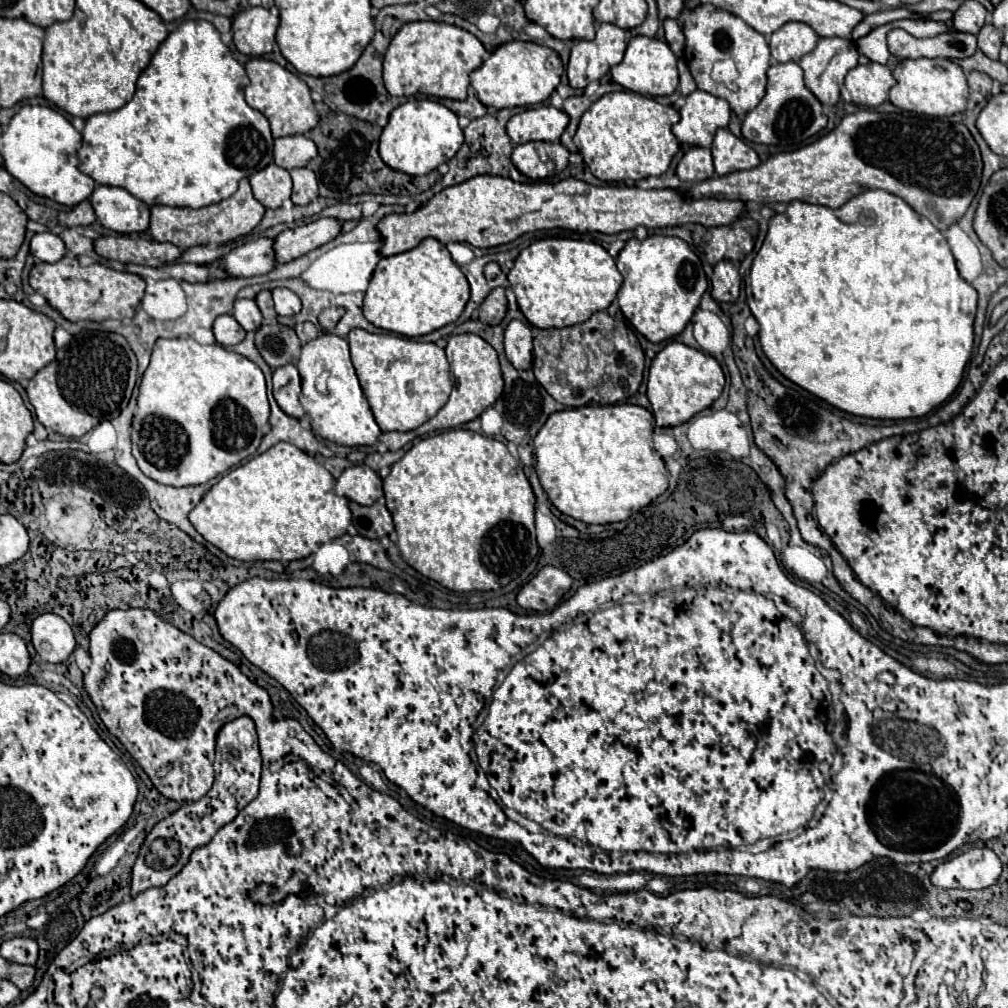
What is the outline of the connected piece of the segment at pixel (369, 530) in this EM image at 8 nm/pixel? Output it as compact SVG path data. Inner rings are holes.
M350 502L350 510L354 516L354 526L360 536L364 538L382 538L394 532L392 516L388 508L380 502L372 506L360 506L356 502Z

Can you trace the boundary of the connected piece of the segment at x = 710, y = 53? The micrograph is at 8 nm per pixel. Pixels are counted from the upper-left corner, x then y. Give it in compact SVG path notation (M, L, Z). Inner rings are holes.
M702 4L698 8L694 8L690 12L690 16L684 22L684 36L686 36L686 46L684 46L684 60L696 80L698 90L710 92L712 96L720 96L724 100L728 100L732 112L736 116L744 116L750 110L756 108L756 104L762 100L764 90L766 90L766 70L770 66L770 48L764 40L762 34L758 34L756 30L752 30L742 18L726 12L726 10L718 10L710 4ZM732 58L736 62L738 68L738 90L732 92L728 90L724 84L714 82L710 78L712 66L718 60L726 60Z

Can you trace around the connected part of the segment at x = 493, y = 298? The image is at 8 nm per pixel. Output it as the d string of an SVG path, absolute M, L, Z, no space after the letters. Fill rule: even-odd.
M494 288L486 300L482 302L480 310L480 322L484 324L500 324L506 316L506 292L504 288Z

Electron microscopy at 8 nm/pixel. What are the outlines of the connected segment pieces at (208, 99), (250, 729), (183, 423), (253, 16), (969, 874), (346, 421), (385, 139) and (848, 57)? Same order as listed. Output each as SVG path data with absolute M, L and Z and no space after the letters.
M188 20L180 24L158 46L150 64L140 74L134 98L118 110L100 112L86 120L82 130L84 144L78 150L80 172L100 186L126 188L150 206L204 208L230 198L242 178L272 162L270 124L264 114L246 104L244 88L248 84L244 66L232 58L230 48L222 44L220 32L210 22Z
M240 716L232 722L226 722L216 736L216 780L212 790L196 802L184 804L180 810L158 822L152 832L146 836L138 860L132 870L132 896L152 888L164 886L172 876L176 876L190 860L190 854L206 846L214 834L232 822L236 814L256 798L258 780L261 777L262 759L258 750L256 726L250 716Z
M158 338L152 360L140 382L138 408L132 420L132 454L140 470L160 484L204 484L256 452L268 416L270 406L265 376L254 362L220 344L204 346L194 338Z
M246 8L232 20L232 34L238 52L248 56L268 54L274 46L278 16L266 8Z
M972 848L960 856L942 862L930 876L934 886L940 888L966 888L984 890L998 882L1002 862L990 848Z
M324 332L318 338L310 340L306 346L302 346L298 372L302 378L302 392L299 399L306 414L310 417L312 432L316 436L342 444L342 446L376 444L382 430L378 428L374 414L368 406L368 400L358 384L355 368L350 362L346 338Z
M410 100L410 102L400 104L390 114L390 120L384 126L382 136L380 136L380 158L392 170L400 170L410 176L424 176L424 174L436 170L442 162L448 162L460 150L462 142L464 142L464 134L462 134L462 128L458 126L458 116L452 110L448 110L446 106L432 102L432 100Z
M820 38L818 46L800 62L808 90L822 102L834 106L850 68L858 64L858 50L852 40Z

